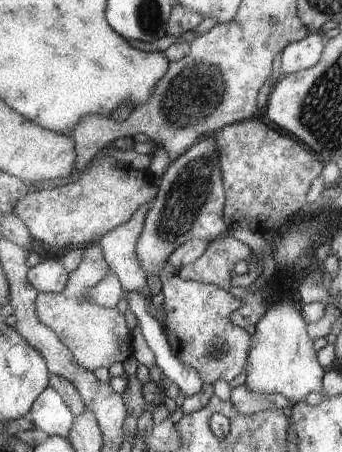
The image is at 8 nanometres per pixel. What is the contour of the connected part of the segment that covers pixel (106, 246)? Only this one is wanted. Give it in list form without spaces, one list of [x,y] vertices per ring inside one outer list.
[[[149,204],[139,206],[123,226],[117,226],[113,232],[107,232],[99,240],[99,248],[109,264],[109,270],[117,276],[125,292],[143,292],[145,296],[151,298],[149,288],[145,284],[147,272],[139,266],[139,262],[135,260],[135,252],[133,252],[135,242],[139,234],[143,232],[147,210],[149,210]]]

